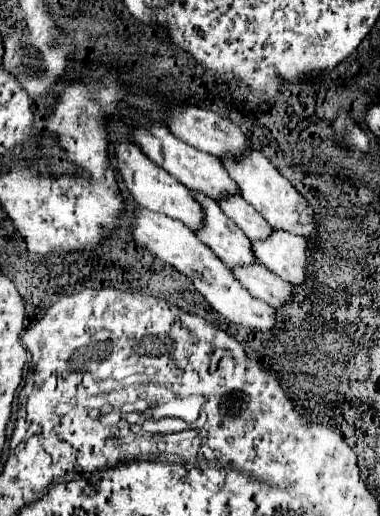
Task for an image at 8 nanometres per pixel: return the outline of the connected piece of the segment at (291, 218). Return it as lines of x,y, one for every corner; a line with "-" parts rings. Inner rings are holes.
259,150
247,152
247,158
243,158
243,162
223,160
223,166
227,166
227,172
231,174
231,178
235,178
235,182
243,190
243,194
241,194
243,200
247,200
269,222
269,226
273,230
287,230
291,234
305,236
305,238
309,238
313,234
315,214
313,214
313,210
309,210
307,200
293,188
293,184

